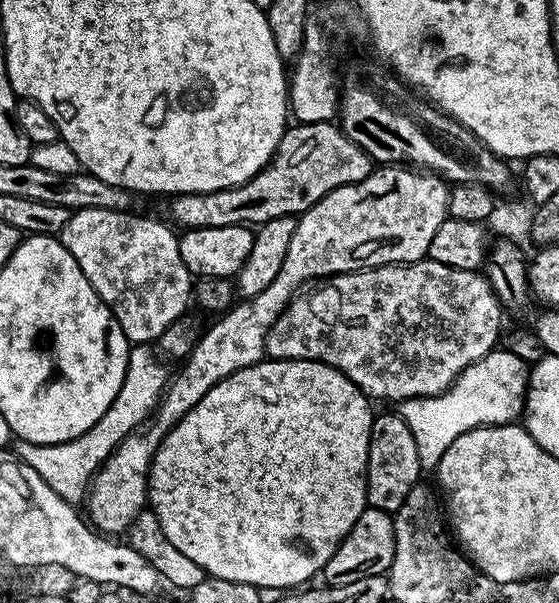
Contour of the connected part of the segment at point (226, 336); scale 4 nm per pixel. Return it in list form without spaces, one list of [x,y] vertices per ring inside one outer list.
[[[389,163],[384,167],[374,168],[372,173],[367,175],[367,179],[363,179],[359,183],[351,183],[350,185],[344,185],[343,187],[339,187],[335,191],[331,191],[325,196],[323,199],[319,199],[319,203],[315,203],[308,209],[307,212],[300,214],[297,217],[297,226],[295,227],[295,235],[291,238],[291,243],[287,246],[287,255],[283,258],[283,267],[279,267],[279,275],[275,275],[275,280],[266,288],[265,291],[261,291],[259,295],[255,295],[251,298],[246,298],[236,302],[232,309],[226,310],[208,330],[207,328],[202,332],[199,340],[197,340],[194,348],[190,352],[189,356],[182,362],[183,366],[178,373],[175,373],[172,376],[169,384],[166,386],[165,394],[161,398],[160,404],[157,406],[157,410],[154,413],[154,416],[151,417],[147,424],[143,425],[140,429],[137,430],[136,433],[131,434],[131,436],[124,441],[114,451],[113,456],[109,458],[108,461],[105,462],[104,465],[101,466],[100,473],[97,474],[93,479],[92,486],[89,490],[89,495],[87,498],[87,506],[89,505],[89,513],[87,512],[87,517],[90,522],[102,534],[105,535],[121,535],[128,530],[129,524],[132,523],[134,519],[137,518],[139,514],[141,514],[142,509],[146,508],[147,498],[149,496],[149,479],[148,479],[148,471],[150,465],[153,464],[153,456],[155,455],[155,451],[161,446],[161,441],[163,438],[181,421],[183,415],[187,413],[191,409],[191,407],[195,407],[196,403],[206,395],[207,391],[211,389],[211,387],[217,385],[222,379],[230,377],[231,374],[234,374],[235,371],[242,370],[243,367],[257,365],[258,362],[264,360],[266,356],[265,345],[266,345],[266,337],[270,333],[271,327],[275,323],[275,319],[279,317],[279,315],[283,315],[283,311],[289,308],[289,302],[293,300],[294,297],[298,296],[299,290],[297,289],[300,285],[308,286],[310,283],[320,282],[322,279],[328,279],[331,277],[337,277],[341,273],[354,273],[355,271],[363,271],[364,269],[374,269],[375,267],[379,267],[380,265],[408,265],[411,261],[420,261],[422,258],[426,256],[429,252],[429,248],[431,247],[431,239],[435,235],[435,231],[439,231],[439,227],[445,221],[445,218],[449,211],[449,191],[450,186],[446,184],[442,178],[438,177],[436,173],[432,171],[418,171],[413,167],[402,167],[397,163]]]

